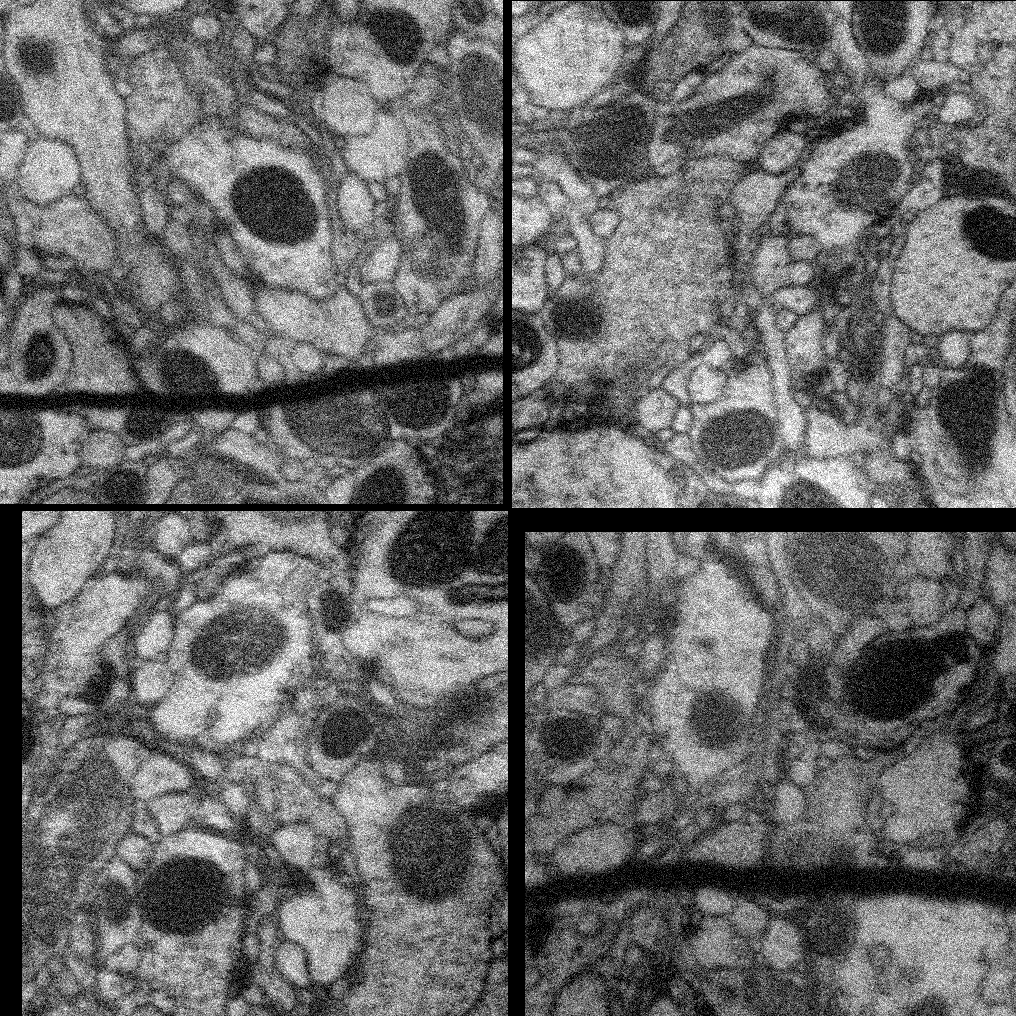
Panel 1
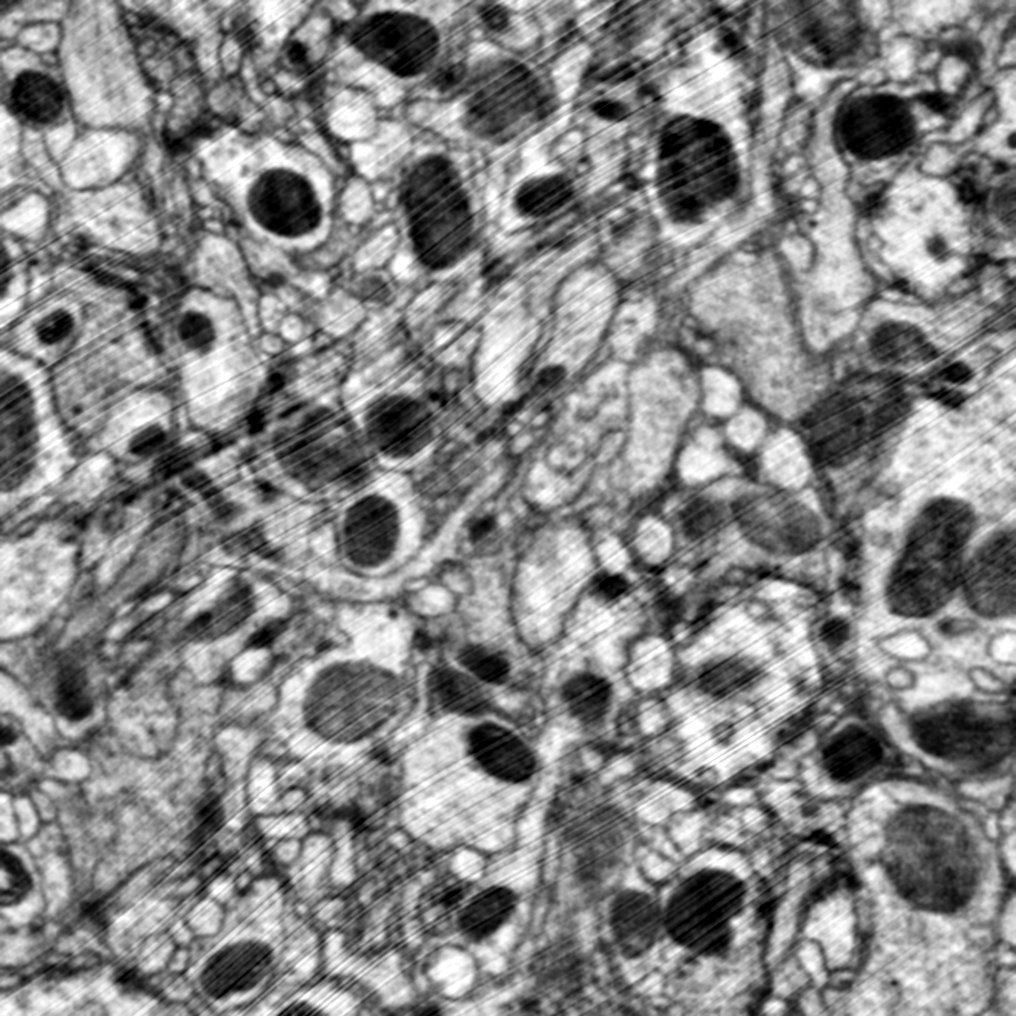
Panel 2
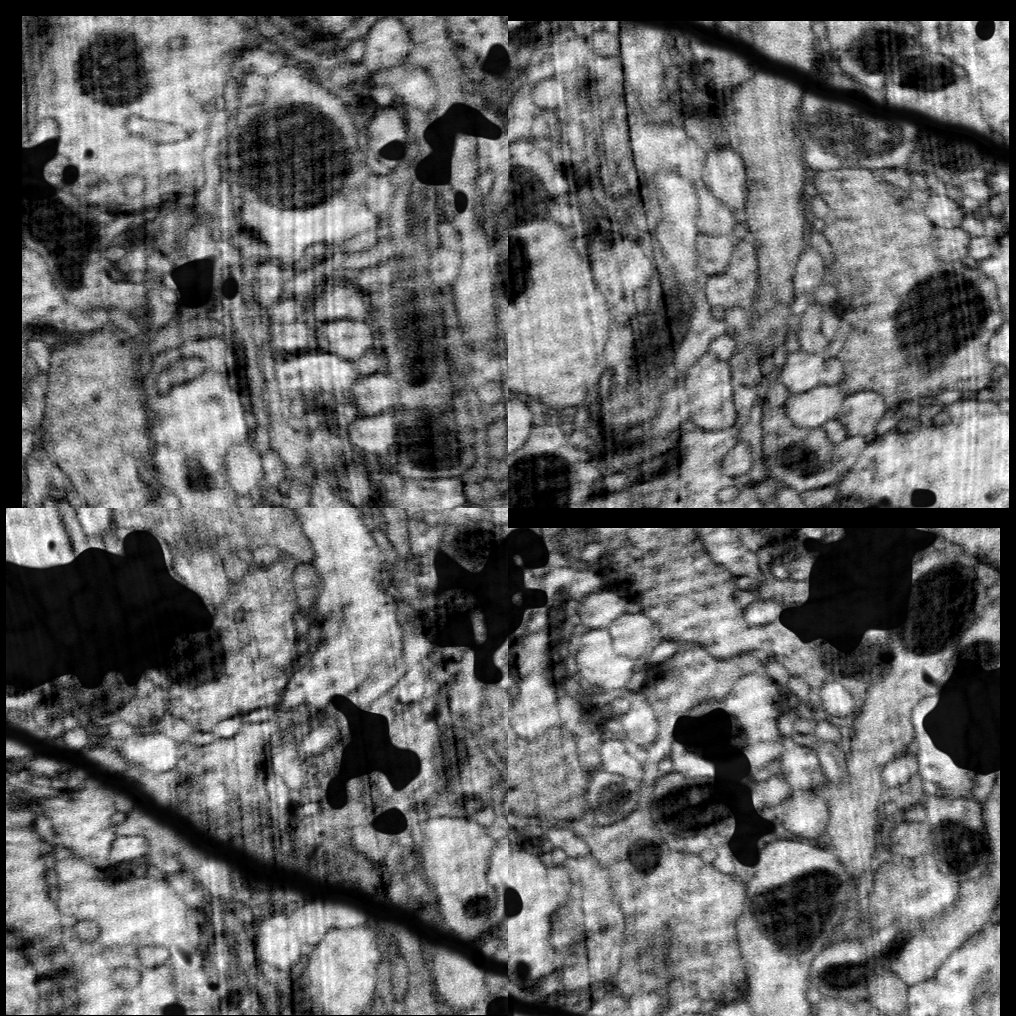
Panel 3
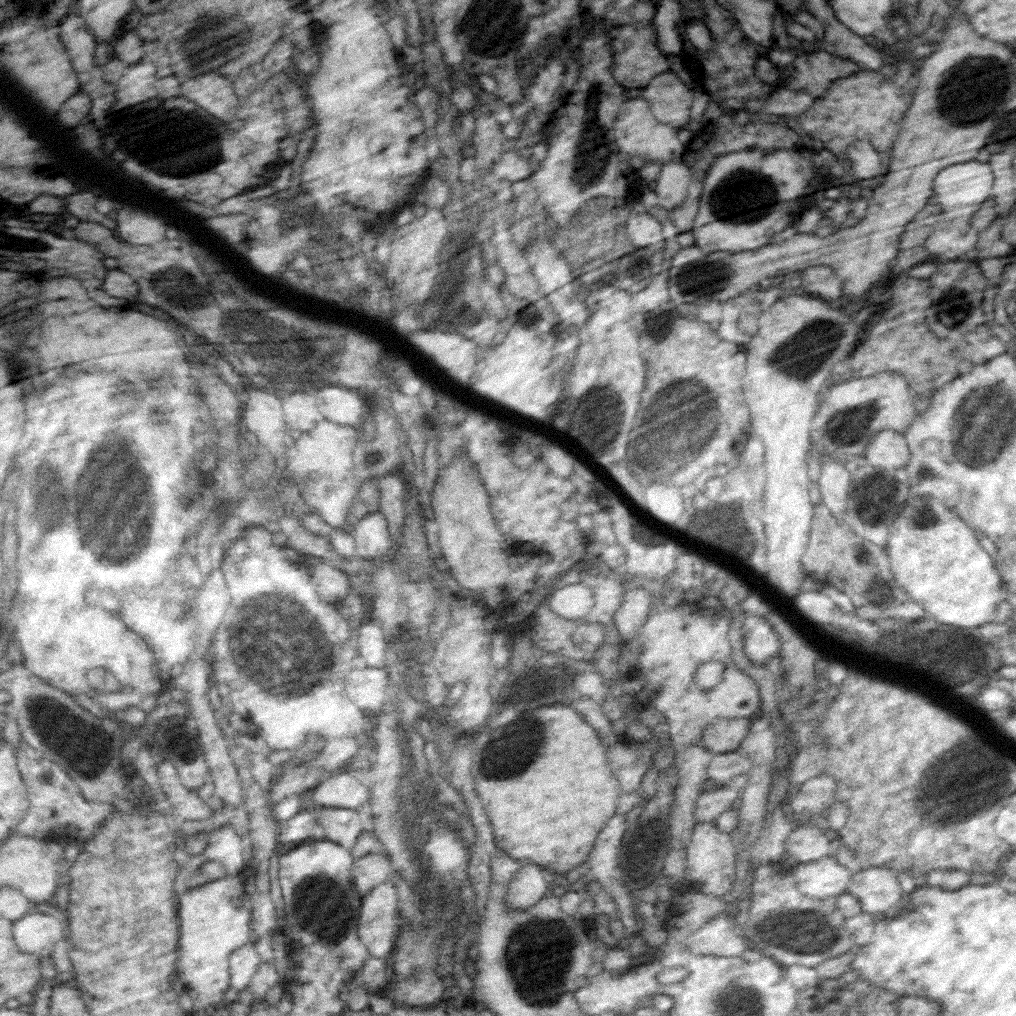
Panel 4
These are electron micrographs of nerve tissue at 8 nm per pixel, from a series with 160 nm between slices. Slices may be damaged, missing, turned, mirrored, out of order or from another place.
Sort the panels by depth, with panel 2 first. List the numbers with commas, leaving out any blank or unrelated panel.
2, 1, 4, 3

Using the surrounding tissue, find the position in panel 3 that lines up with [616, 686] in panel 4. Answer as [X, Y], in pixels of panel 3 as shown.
[596, 193]

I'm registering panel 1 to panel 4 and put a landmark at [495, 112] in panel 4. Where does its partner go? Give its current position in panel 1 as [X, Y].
[565, 656]

